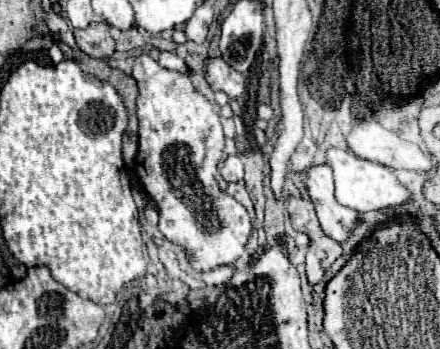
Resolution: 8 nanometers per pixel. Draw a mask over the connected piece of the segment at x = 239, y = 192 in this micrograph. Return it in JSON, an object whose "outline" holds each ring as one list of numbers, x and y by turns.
{"outline":[[229,183,229,185,227,185,227,193,229,193,231,197,235,197,239,203,243,203,243,206,250,210,250,213,252,213,252,209,254,211,254,205,249,193,247,193,247,189,245,189,245,183]]}

